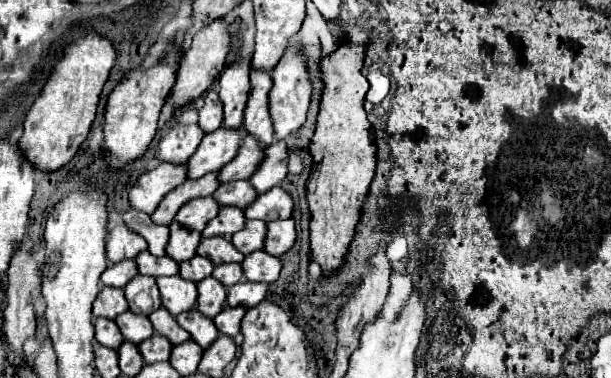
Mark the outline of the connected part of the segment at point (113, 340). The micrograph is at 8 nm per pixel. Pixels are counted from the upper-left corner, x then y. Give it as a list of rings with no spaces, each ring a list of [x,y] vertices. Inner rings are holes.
[[[97,317],[97,319],[95,319],[95,339],[97,339],[97,343],[101,343],[103,347],[117,349],[117,345],[121,345],[121,341],[123,341],[123,335],[121,335],[121,331],[117,329],[115,321]]]

